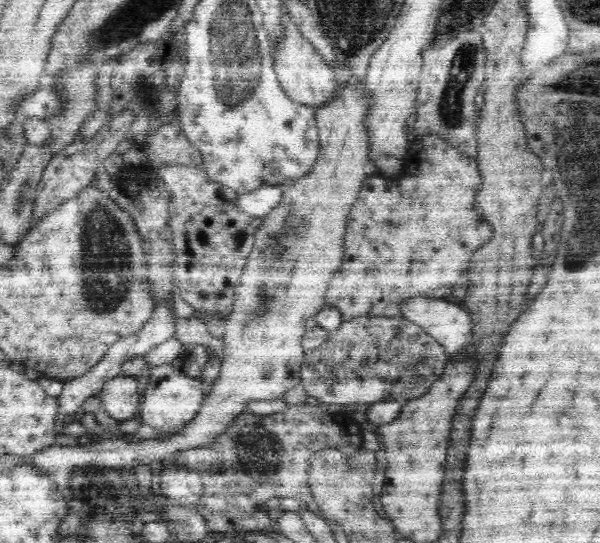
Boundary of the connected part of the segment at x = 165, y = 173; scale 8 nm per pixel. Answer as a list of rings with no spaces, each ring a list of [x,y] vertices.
[[[162,164],[157,171],[169,193],[169,227],[175,250],[175,285],[180,287],[182,298],[196,311],[227,319],[233,311],[239,279],[252,251],[255,242],[253,235],[261,225],[262,217],[240,211],[237,191],[211,180],[202,165]]]

